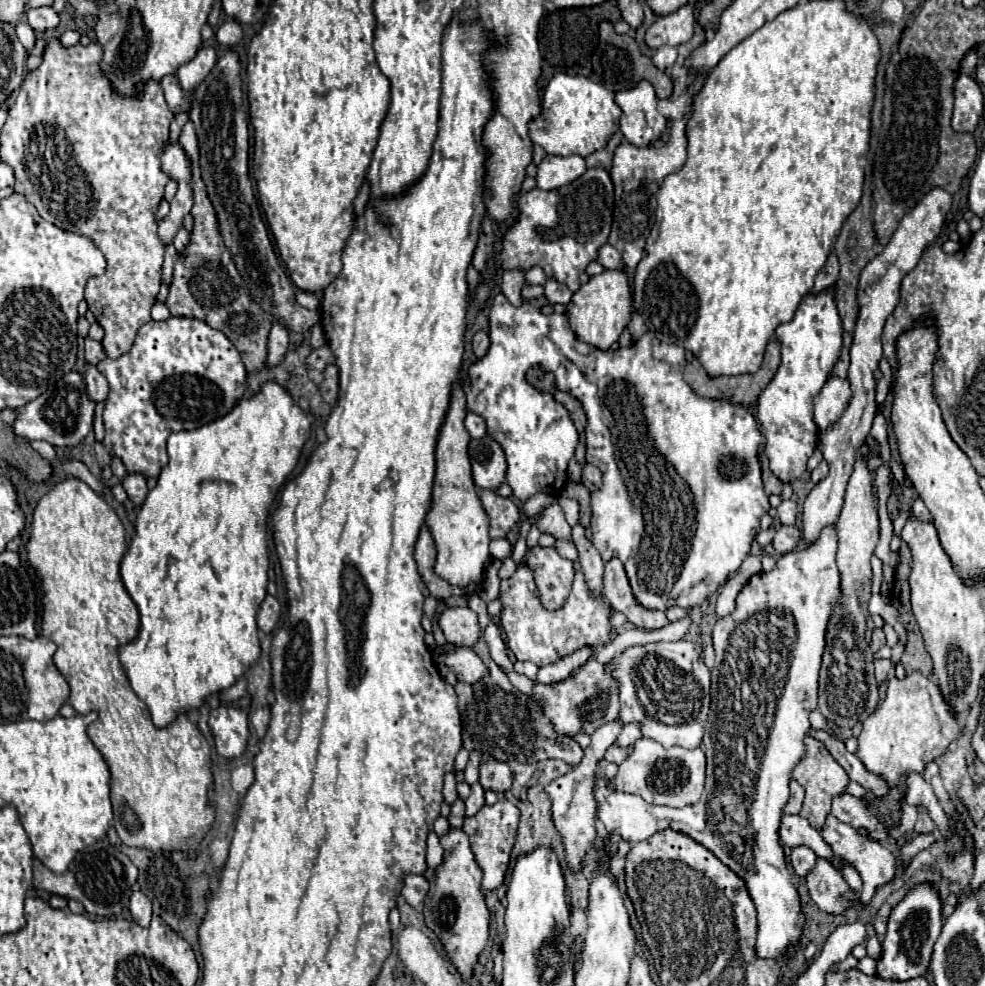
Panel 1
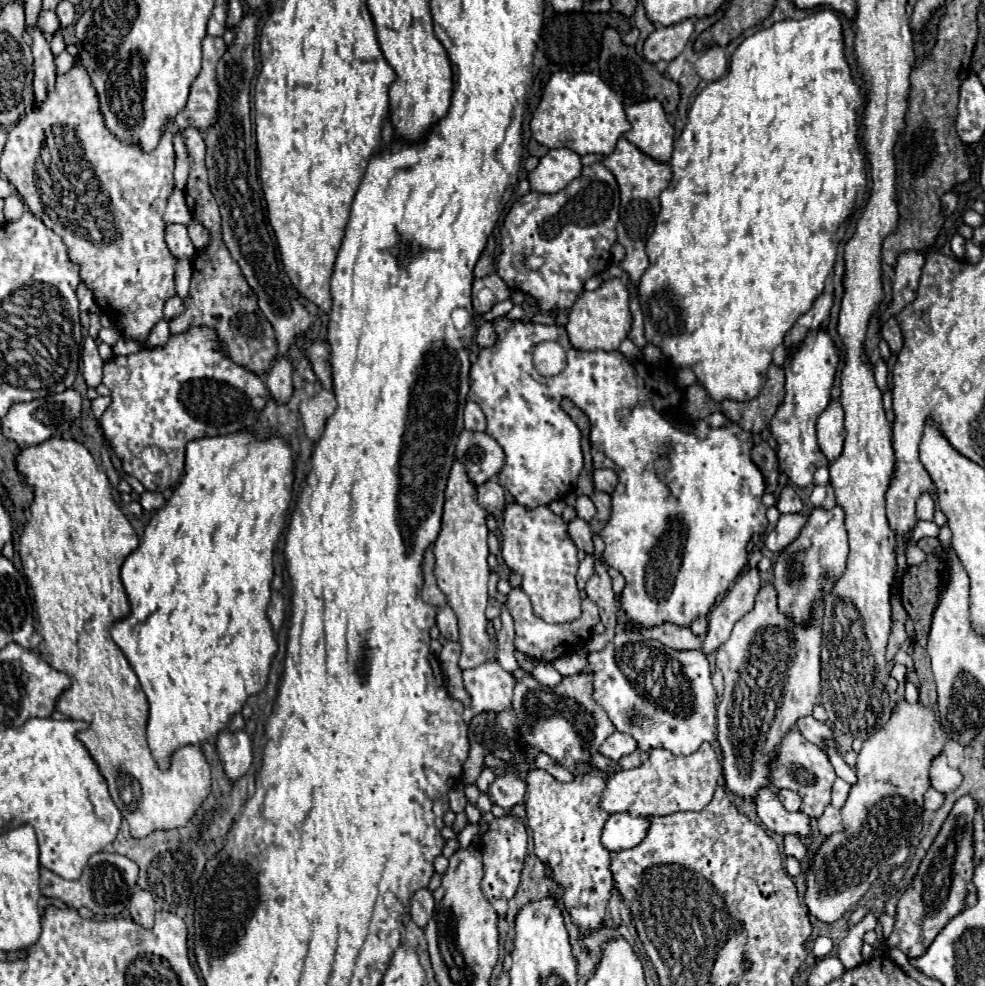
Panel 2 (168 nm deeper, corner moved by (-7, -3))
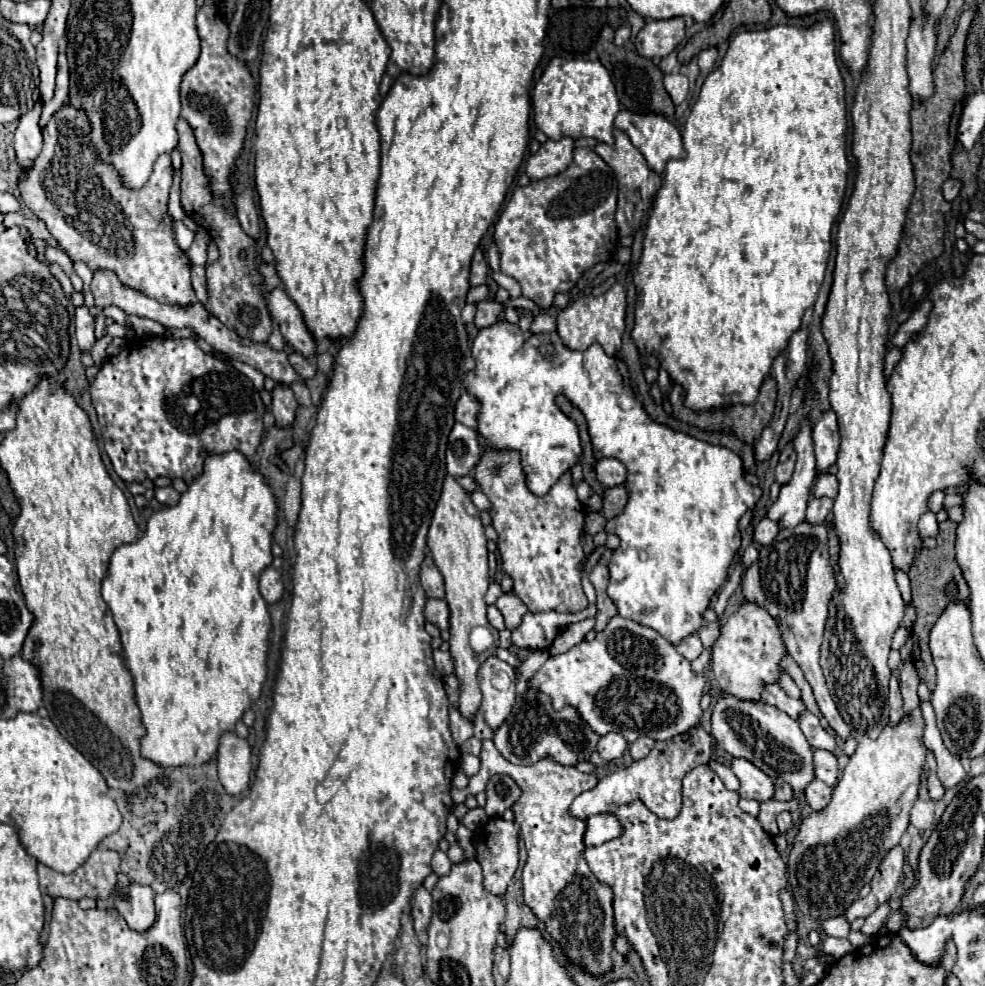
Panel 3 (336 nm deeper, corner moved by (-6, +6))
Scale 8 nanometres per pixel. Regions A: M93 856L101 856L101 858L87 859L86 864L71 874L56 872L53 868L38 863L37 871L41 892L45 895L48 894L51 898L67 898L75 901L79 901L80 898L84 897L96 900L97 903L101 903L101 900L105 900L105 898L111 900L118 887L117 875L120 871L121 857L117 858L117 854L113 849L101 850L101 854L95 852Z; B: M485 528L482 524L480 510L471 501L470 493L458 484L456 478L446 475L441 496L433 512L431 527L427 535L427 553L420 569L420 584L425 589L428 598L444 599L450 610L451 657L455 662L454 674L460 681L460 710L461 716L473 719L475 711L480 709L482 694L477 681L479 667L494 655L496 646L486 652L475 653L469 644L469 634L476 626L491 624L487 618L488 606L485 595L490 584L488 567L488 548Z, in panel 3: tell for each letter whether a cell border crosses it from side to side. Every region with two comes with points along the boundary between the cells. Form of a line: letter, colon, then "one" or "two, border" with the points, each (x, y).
A: one
B: two, border (427, 552), (442, 576), (444, 599)

